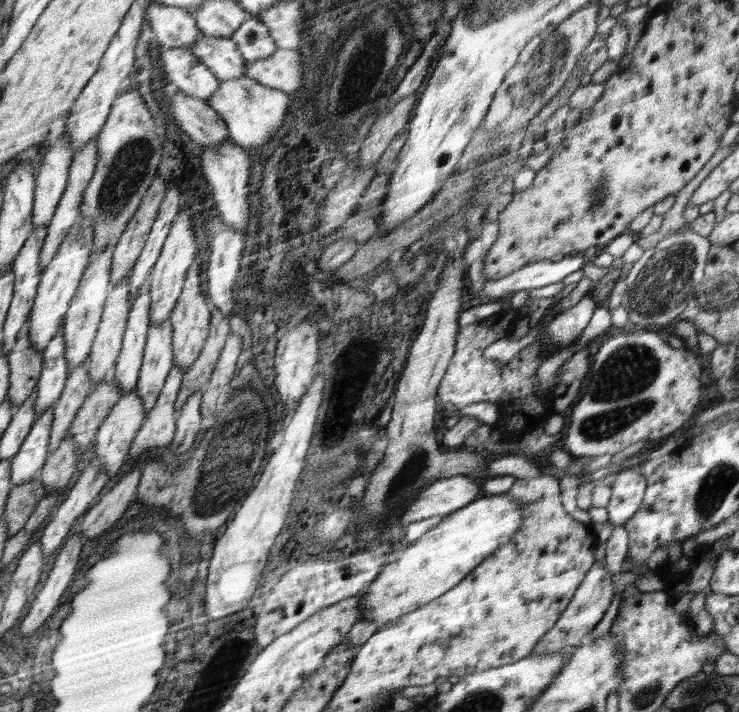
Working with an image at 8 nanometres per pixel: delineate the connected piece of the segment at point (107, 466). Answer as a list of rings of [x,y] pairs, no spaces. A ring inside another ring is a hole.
[[[137,390],[126,392],[97,432],[94,440],[95,457],[110,480],[120,472],[126,456],[129,456],[130,444],[141,431],[146,415],[140,393]]]

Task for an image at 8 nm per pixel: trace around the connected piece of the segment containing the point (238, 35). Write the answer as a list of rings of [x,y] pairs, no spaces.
[[[248,17],[240,28],[230,35],[238,47],[240,54],[246,61],[268,59],[270,55],[276,54],[278,44],[270,38],[268,25],[256,17]]]

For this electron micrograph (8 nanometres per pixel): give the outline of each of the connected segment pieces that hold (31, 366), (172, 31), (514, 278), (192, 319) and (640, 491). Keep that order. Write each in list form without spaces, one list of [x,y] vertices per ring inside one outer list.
[[[31,320],[19,334],[16,348],[9,354],[11,364],[11,389],[9,398],[20,409],[34,392],[43,369],[42,350],[35,350],[30,336]]]
[[[154,2],[149,8],[150,30],[160,47],[176,47],[190,50],[201,33],[193,15],[184,8],[164,6]]]
[[[583,253],[566,255],[562,260],[553,262],[548,260],[538,261],[522,267],[498,280],[486,281],[477,298],[473,300],[475,305],[498,300],[506,294],[514,294],[519,290],[532,291],[534,288],[542,288],[554,282],[564,280],[568,274],[583,268],[589,261],[583,258]]]
[[[196,257],[192,266],[189,267],[188,275],[185,280],[184,290],[181,292],[180,298],[177,300],[177,306],[173,308],[173,312],[170,315],[170,320],[173,325],[173,356],[176,366],[182,368],[182,371],[188,370],[196,362],[198,355],[201,354],[202,346],[205,346],[204,340],[208,336],[208,324],[210,322],[210,310],[208,310],[208,304],[206,304],[206,298],[200,290],[200,257]]]
[[[625,468],[619,471],[611,487],[611,499],[607,506],[609,522],[620,526],[640,510],[647,488],[647,478],[636,470]]]

